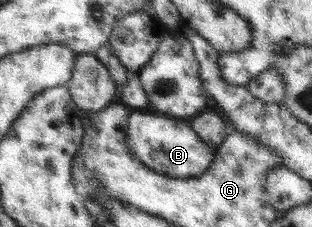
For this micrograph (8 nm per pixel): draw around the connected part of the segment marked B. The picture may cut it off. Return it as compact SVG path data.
M131 108L126 126L126 143L128 149L142 161L152 167L158 174L164 174L170 178L198 177L205 173L216 156L216 145L206 143L198 137L198 133L188 126L180 123L173 117L155 116L146 114Z

